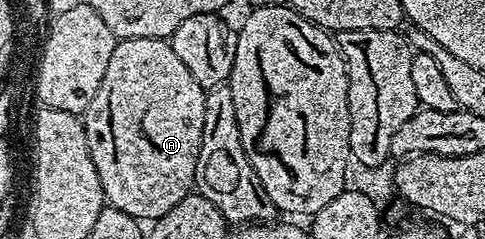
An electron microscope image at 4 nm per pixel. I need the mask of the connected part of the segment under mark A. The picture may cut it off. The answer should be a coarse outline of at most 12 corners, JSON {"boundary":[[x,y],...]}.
{"boundary":[[168,40],[116,42],[82,116],[110,206],[193,191],[205,88]]}

